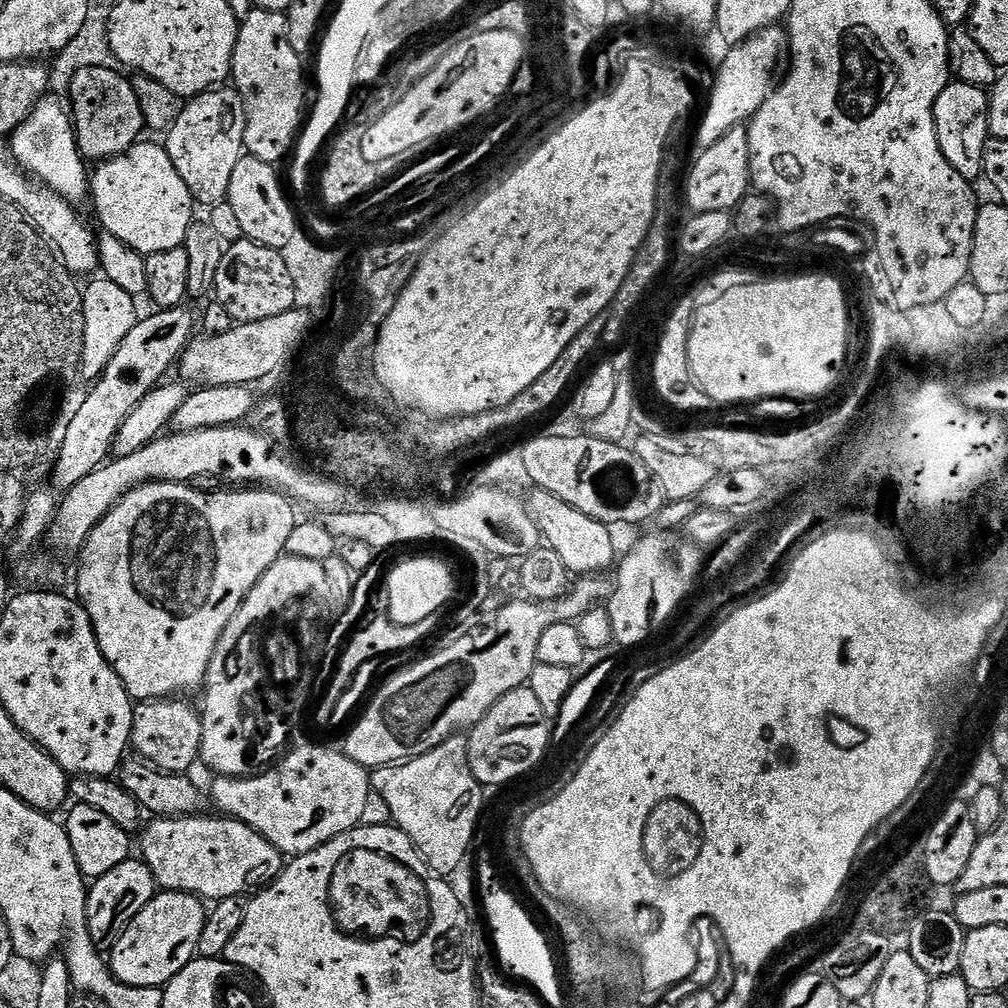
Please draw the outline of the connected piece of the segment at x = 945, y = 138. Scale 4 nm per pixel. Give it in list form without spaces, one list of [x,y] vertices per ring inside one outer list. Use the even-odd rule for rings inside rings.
[[[950,82],[938,100],[934,102],[934,122],[938,134],[938,146],[946,154],[946,162],[962,174],[969,182],[975,181],[984,171],[982,154],[986,150],[988,135],[988,97],[989,93],[978,86]]]

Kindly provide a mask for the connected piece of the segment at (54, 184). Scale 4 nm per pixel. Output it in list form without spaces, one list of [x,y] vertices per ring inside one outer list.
[[[51,98],[39,100],[36,109],[12,133],[10,147],[17,164],[29,177],[47,184],[50,190],[54,190],[74,206],[80,206],[83,200],[85,203],[89,199],[90,168],[80,154],[76,141],[76,125],[72,123],[72,113],[65,105],[63,108]]]

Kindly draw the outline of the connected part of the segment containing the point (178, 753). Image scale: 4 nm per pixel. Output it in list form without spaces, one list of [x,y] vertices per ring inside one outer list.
[[[165,698],[163,700],[150,700],[140,702],[132,710],[132,742],[131,747],[136,748],[135,755],[143,758],[153,768],[169,774],[184,774],[188,767],[200,759],[200,743],[202,742],[202,716],[187,704],[184,698]]]

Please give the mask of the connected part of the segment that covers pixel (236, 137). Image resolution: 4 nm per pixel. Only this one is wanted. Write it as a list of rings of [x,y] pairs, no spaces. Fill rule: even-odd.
[[[216,86],[211,92],[191,97],[181,107],[178,118],[166,133],[166,147],[174,170],[186,182],[193,201],[197,205],[211,206],[227,201],[230,177],[234,166],[246,154],[247,106],[244,97],[232,86]]]

